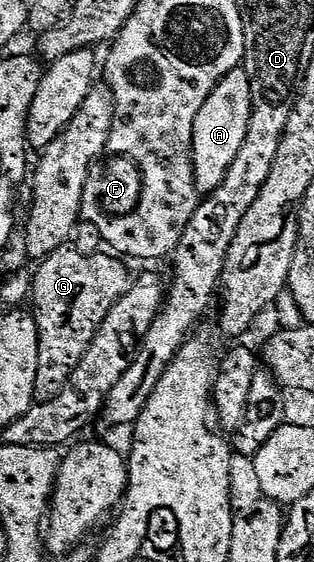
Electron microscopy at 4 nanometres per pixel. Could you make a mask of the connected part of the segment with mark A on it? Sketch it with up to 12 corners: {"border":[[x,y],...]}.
{"border":[[237,68],[194,120],[196,188],[209,196],[242,152],[252,78]]}

